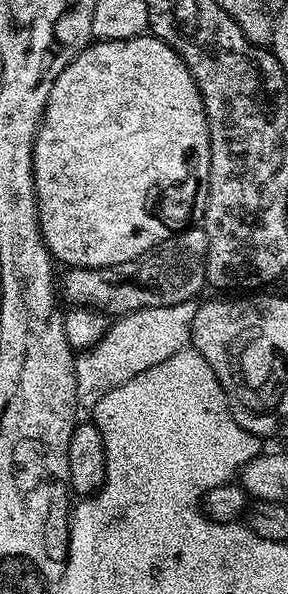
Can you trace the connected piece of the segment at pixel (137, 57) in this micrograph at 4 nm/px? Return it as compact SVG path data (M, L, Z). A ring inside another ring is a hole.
M146 34L126 40L97 40L90 43L55 78L51 94L47 98L45 113L33 147L33 177L37 195L37 213L43 242L53 255L54 261L65 263L69 268L102 268L115 266L119 262L131 262L144 252L150 252L156 244L178 236L180 232L200 221L205 214L205 203L209 193L209 123L205 107L193 75L187 70L183 58L171 50L155 35Z

